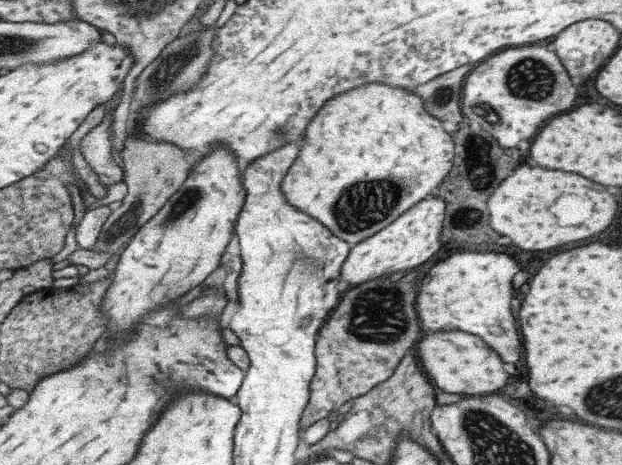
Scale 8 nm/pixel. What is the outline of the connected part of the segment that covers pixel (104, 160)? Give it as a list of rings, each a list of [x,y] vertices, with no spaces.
[[[113,114],[104,115],[100,124],[97,124],[81,139],[80,151],[89,166],[97,174],[105,189],[115,183],[124,181],[125,171],[113,159],[113,144],[111,145],[111,125]]]

